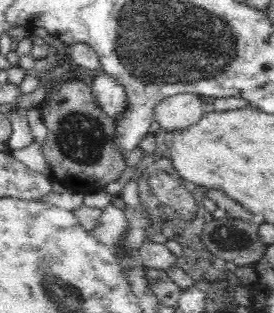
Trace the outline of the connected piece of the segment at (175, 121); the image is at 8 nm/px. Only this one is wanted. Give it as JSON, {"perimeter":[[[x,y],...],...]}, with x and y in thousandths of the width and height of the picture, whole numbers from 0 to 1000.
{"perimeter":[[[719,300],[631,304],[562,348],[562,380],[617,425],[697,412],[741,367],[741,329]]]}

